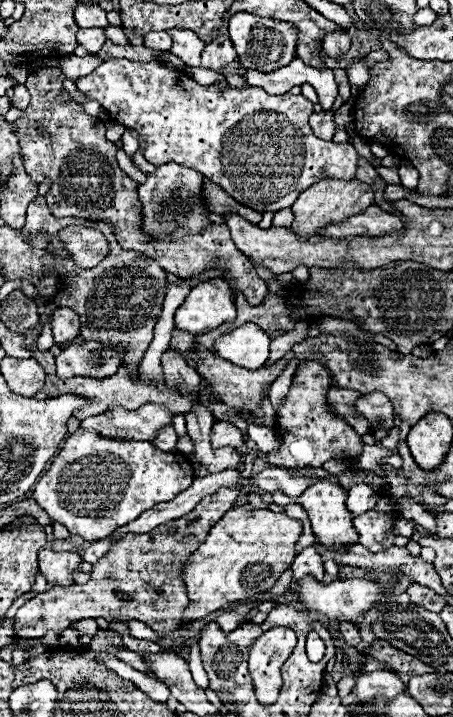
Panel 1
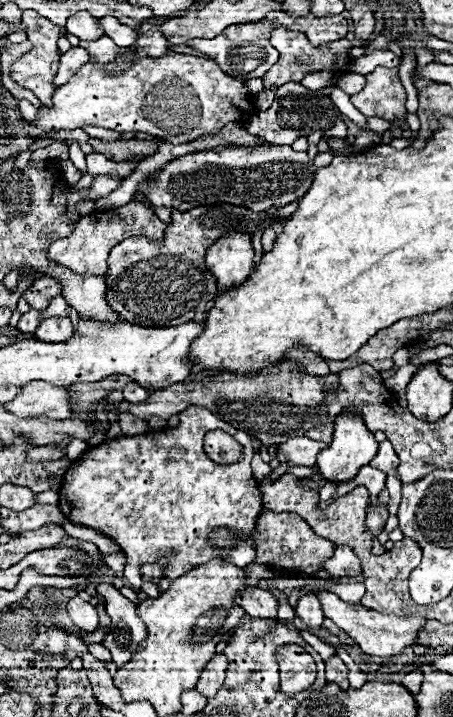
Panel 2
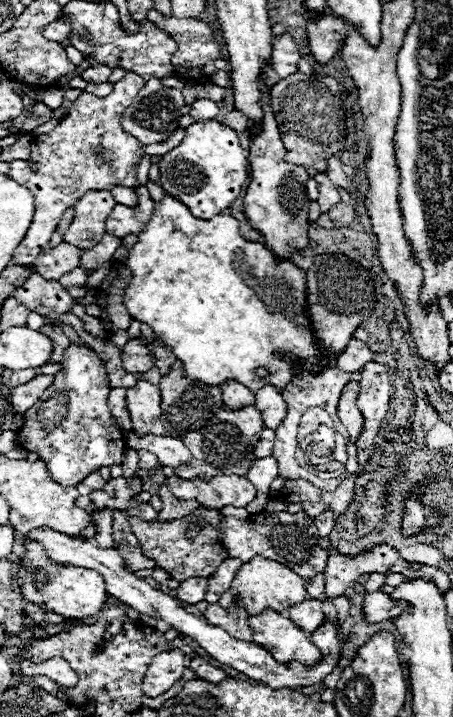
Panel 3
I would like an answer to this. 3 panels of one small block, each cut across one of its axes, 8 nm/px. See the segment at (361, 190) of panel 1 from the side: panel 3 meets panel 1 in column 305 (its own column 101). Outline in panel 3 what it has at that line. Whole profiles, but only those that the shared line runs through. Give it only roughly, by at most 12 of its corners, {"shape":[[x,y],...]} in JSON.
{"shape":[[86,192],[62,242],[94,248],[114,204],[110,192]]}

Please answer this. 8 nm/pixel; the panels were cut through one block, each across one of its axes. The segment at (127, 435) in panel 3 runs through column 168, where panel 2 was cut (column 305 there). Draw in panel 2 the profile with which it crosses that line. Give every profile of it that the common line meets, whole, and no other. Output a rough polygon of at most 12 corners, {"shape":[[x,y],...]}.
{"shape":[[306,436],[280,444],[278,460],[286,466],[316,468],[326,444]]}

